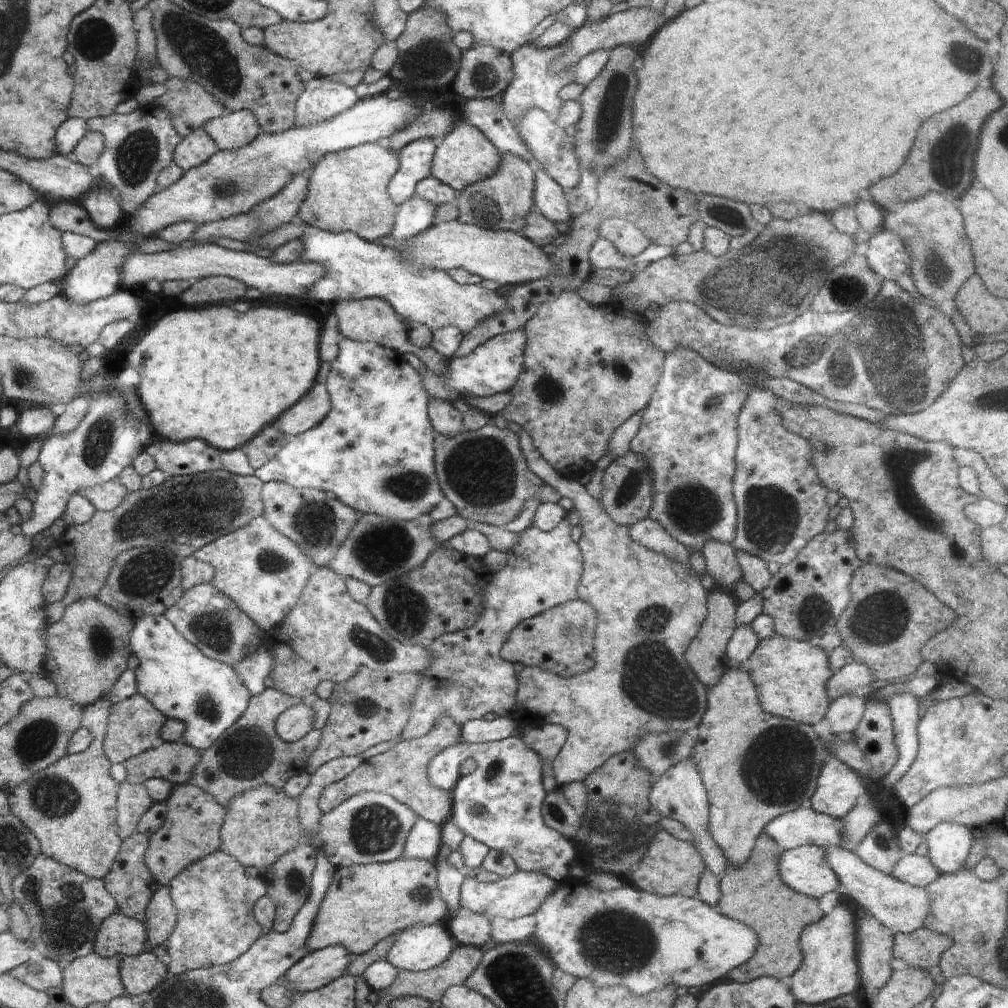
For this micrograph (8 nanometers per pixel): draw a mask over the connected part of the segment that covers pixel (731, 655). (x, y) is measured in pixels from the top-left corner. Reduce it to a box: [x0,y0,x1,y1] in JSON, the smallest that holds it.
[726,623,760,665]

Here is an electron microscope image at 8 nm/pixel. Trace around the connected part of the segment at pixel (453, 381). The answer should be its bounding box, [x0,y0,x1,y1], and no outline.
[419,329,527,405]

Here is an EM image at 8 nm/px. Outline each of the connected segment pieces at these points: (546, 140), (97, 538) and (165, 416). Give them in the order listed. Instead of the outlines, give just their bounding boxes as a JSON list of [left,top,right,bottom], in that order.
[[514,108,581,188],[48,469,263,623],[127,304,324,451]]

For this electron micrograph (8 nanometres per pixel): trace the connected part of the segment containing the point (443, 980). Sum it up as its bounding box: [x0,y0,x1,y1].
[380,944,487,1001]

